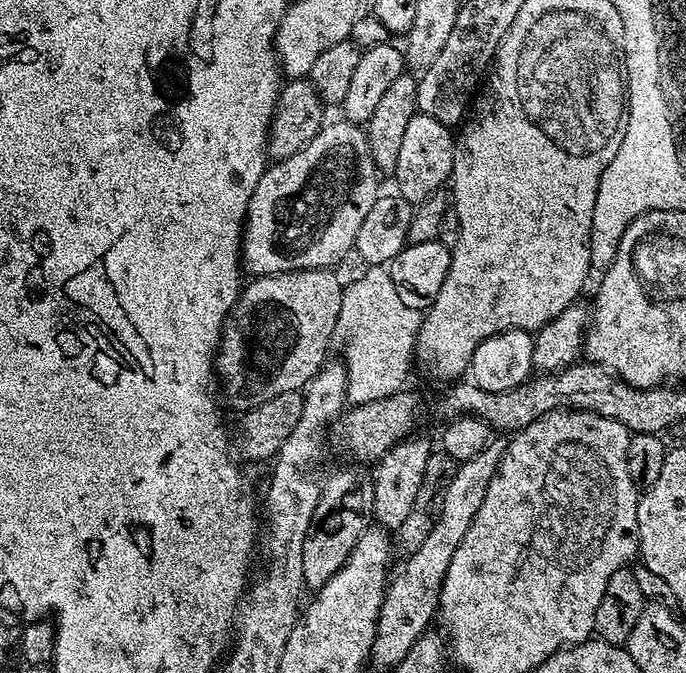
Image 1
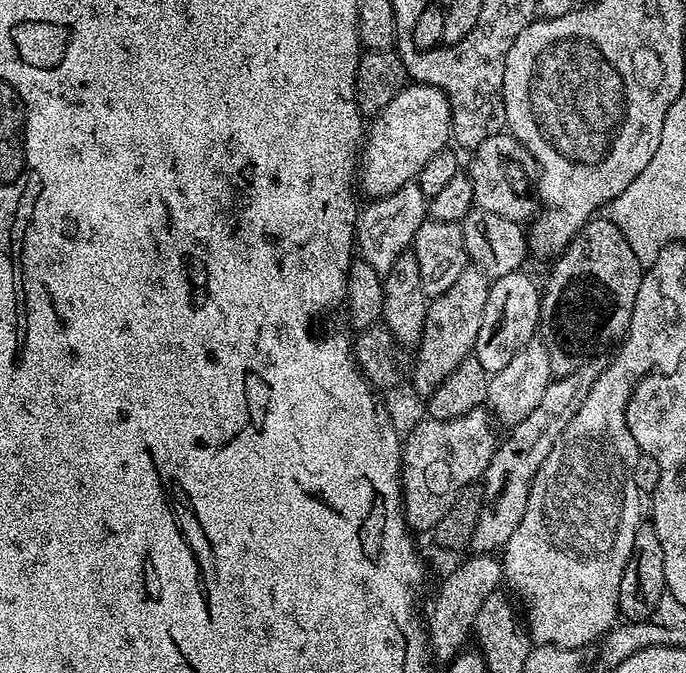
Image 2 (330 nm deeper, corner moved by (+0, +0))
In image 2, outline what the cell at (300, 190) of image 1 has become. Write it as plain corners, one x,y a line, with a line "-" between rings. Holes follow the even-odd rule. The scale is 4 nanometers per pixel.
409,83
397,94
394,102
376,113
367,125
362,155
358,160
359,191
363,195
365,192
368,198
379,198
394,194
394,190
403,184
413,183
422,166
426,166
434,154
449,147
451,134
452,111
444,92
425,84

